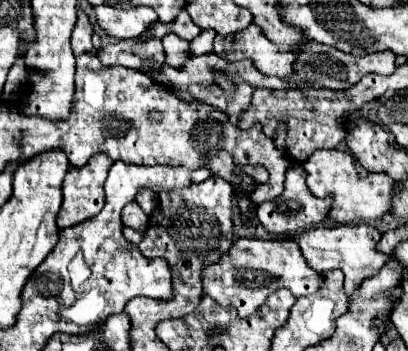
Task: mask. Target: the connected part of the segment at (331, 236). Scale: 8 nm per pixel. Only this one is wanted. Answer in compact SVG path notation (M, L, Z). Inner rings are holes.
M339 225L339 227L317 227L311 229L299 237L295 237L295 241L299 243L303 257L307 263L311 263L311 267L315 271L327 271L327 269L341 269L345 273L345 293L347 297L353 297L361 283L365 279L369 279L371 275L377 275L377 271L381 271L381 267L387 263L387 255L379 253L375 247L381 239L381 233L371 227L371 225Z

